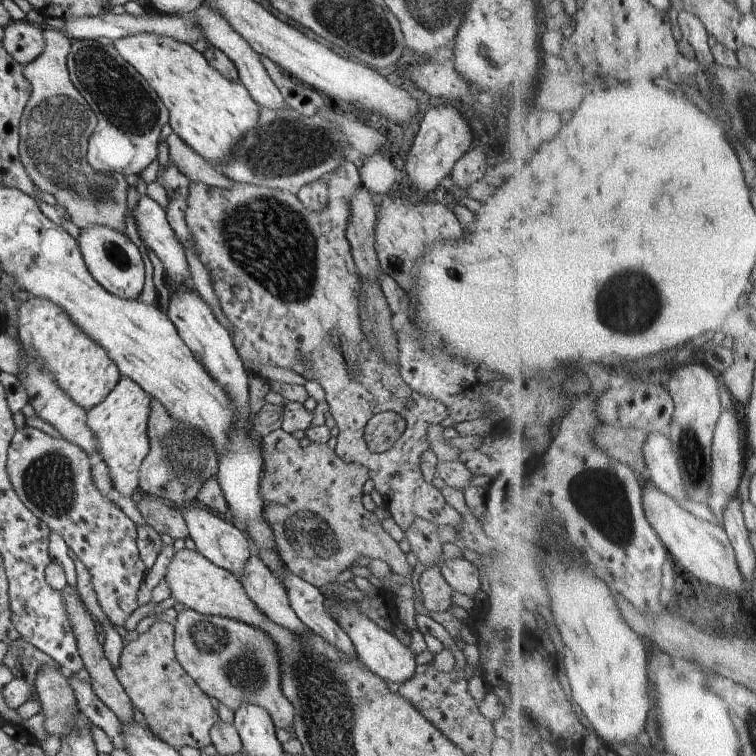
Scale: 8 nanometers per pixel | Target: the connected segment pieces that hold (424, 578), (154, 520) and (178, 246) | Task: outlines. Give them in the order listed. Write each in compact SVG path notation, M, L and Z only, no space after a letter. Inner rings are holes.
M439 564L426 567L420 576L420 590L424 608L428 612L442 612L448 610L452 602L453 588L444 580Z
M142 496L138 502L138 510L146 524L155 528L159 534L169 534L172 538L189 536L189 530L182 513L154 496Z
M148 195L140 197L134 208L134 220L144 246L162 261L167 283L191 285L184 247L168 224L160 204Z

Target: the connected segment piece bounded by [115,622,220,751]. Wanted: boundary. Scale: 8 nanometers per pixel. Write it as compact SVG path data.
M156 622L138 639L122 649L115 675L130 697L134 716L142 720L146 732L154 732L162 742L180 750L182 746L204 749L211 743L210 732L219 722L218 711L181 667L175 654L175 625Z

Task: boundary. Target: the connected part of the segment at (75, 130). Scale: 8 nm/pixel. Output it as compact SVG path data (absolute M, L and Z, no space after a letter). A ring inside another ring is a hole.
M43 27L44 52L23 65L22 74L30 82L30 98L20 121L19 154L30 180L52 194L68 212L71 221L82 228L102 224L126 232L126 192L129 184L121 172L94 172L88 164L87 146L97 116L74 88L67 68L71 39L62 31Z

